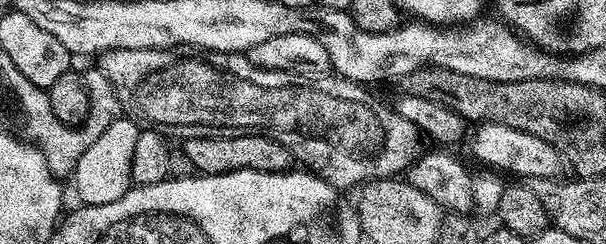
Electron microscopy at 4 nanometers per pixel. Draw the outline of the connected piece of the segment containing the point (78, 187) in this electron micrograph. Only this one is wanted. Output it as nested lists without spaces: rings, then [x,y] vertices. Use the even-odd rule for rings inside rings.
[[[119,116],[104,130],[103,135],[94,140],[81,154],[80,160],[74,166],[72,181],[74,181],[74,190],[80,198],[78,200],[83,205],[110,204],[131,189],[132,155],[140,130],[139,123],[134,119]]]

